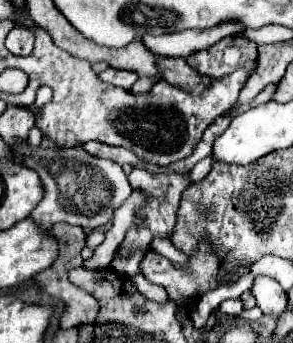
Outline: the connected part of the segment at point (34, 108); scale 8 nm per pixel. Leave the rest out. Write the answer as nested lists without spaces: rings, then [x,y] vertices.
[[[42,86],[39,88],[36,94],[35,102],[32,104],[29,109],[37,116],[41,108],[51,100],[52,98],[52,89],[48,86]]]

